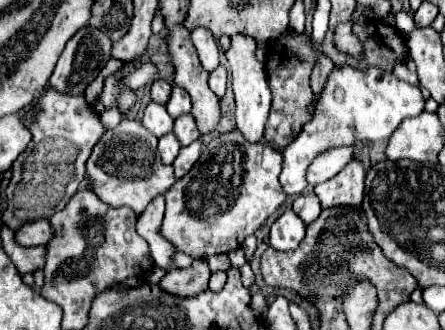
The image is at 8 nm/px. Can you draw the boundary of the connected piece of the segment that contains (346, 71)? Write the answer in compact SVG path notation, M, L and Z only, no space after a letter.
M344 66L344 68L334 68L334 72L330 74L326 88L322 92L322 96L314 102L316 110L314 110L314 118L312 122L308 122L304 126L304 130L300 132L300 136L296 136L296 140L282 150L282 174L280 174L280 184L282 190L288 196L300 196L302 190L306 188L306 180L304 180L304 170L308 168L308 164L324 150L330 150L334 146L352 146L354 142L378 142L378 140L388 140L392 136L392 132L398 128L398 124L404 118L410 116L418 116L424 110L424 98L420 94L418 86L412 86L408 82L398 80L394 74L390 72L380 72L380 68L368 68L368 70L354 70L352 66Z

